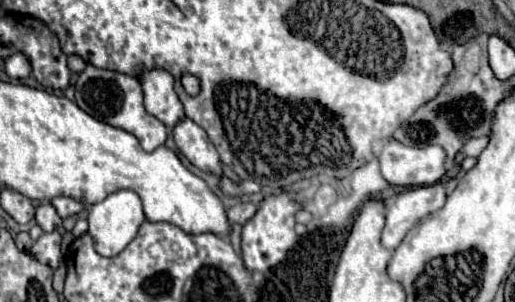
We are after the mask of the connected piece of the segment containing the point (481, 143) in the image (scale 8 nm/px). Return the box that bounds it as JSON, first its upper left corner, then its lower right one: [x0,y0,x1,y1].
[463,137,489,157]

